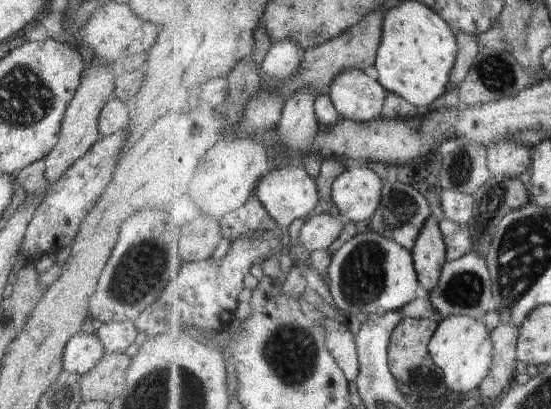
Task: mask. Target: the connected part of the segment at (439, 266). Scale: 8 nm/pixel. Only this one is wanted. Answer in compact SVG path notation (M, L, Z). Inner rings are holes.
M435 218L429 219L423 228L413 252L421 286L431 293L439 286L443 269L449 261L446 237Z

